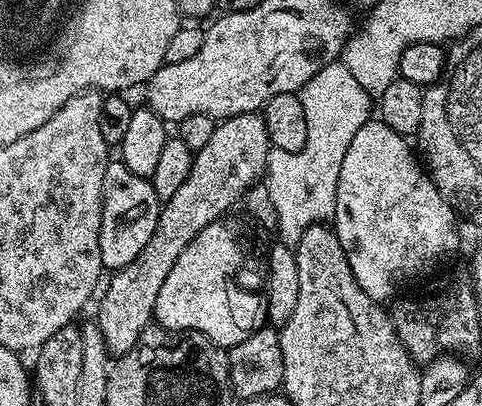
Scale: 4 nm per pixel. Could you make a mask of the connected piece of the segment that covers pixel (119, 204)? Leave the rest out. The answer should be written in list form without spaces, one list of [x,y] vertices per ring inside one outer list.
[[[119,160],[109,161],[106,176],[102,176],[102,224],[98,232],[98,252],[102,252],[105,271],[115,272],[126,268],[150,241],[162,199],[154,192],[149,179],[138,176]]]

